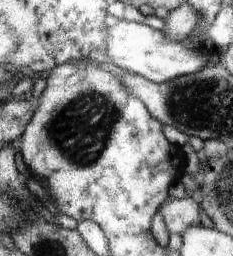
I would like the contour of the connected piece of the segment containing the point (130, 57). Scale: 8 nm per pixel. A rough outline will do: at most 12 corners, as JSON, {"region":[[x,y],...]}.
{"region":[[146,23],[109,27],[105,53],[156,83],[195,74],[203,48]]}

